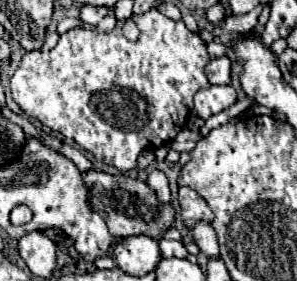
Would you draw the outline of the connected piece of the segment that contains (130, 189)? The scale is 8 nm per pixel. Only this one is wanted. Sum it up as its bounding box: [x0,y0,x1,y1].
[81,170,175,240]

